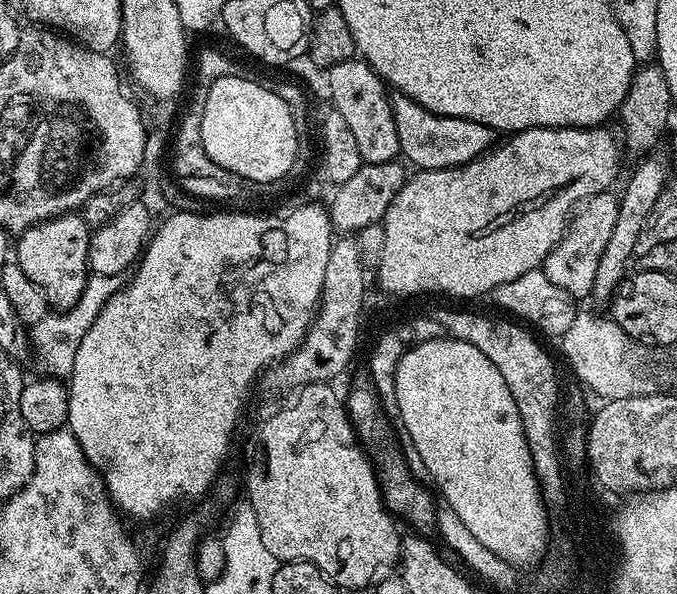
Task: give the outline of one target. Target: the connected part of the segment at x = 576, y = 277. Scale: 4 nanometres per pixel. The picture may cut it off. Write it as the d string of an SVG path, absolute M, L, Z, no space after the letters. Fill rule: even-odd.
M609 190L594 194L575 209L564 237L556 243L554 250L550 250L542 265L546 278L550 278L554 286L562 286L562 290L566 290L574 298L591 297L594 274L598 274L602 250L606 250L606 242L610 242L610 234L614 234L614 222L618 222L619 205L617 193Z

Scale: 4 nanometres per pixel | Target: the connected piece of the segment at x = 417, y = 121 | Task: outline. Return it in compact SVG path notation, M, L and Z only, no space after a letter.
M399 94L391 97L394 126L398 130L400 156L416 170L438 170L439 168L457 168L469 164L483 156L494 144L494 133L491 128L478 122L462 118L439 116L426 106L414 102L414 98Z

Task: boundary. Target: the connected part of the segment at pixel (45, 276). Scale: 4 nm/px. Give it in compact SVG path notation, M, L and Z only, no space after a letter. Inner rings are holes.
M80 214L56 216L52 220L36 224L32 228L27 228L25 232L19 233L17 240L20 241L17 244L15 241L14 244L14 263L22 266L22 274L26 274L26 278L30 278L30 282L34 282L34 286L38 286L38 290L42 290L49 309L63 310L74 306L74 302L78 302L78 298L82 298L82 290L90 275L88 247L91 237L92 232L86 226L83 215Z

